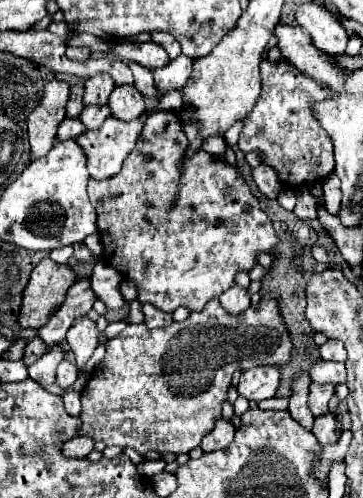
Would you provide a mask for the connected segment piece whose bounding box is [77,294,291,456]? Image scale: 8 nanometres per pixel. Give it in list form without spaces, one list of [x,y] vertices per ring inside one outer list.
[[[263,294],[259,310],[249,308],[239,316],[229,316],[219,300],[213,298],[213,302],[209,302],[201,312],[191,312],[187,320],[173,322],[167,328],[149,330],[145,324],[127,324],[119,336],[107,342],[103,362],[95,366],[81,392],[83,410],[77,432],[79,436],[89,436],[93,442],[103,442],[105,446],[129,446],[141,456],[147,452],[189,452],[199,446],[201,438],[213,428],[213,418],[221,414],[221,402],[227,398],[227,388],[237,366],[279,366],[289,360],[289,352],[289,332],[279,318],[275,300],[267,294]]]

